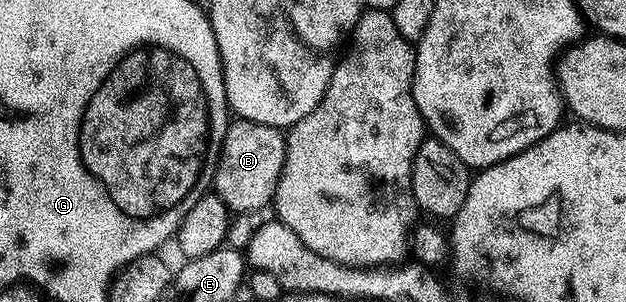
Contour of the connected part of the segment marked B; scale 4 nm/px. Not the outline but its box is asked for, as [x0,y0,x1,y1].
[212,120,285,211]

